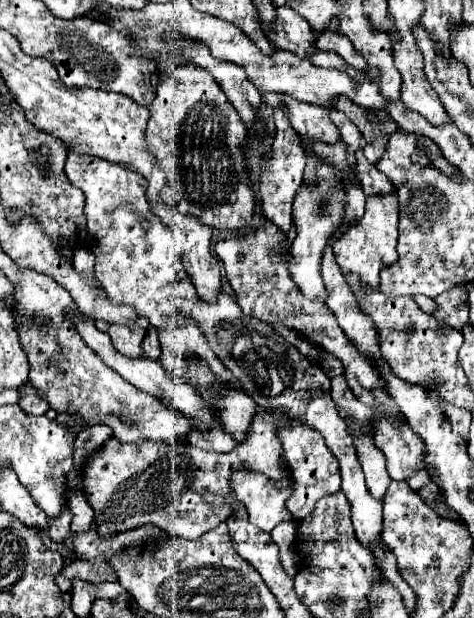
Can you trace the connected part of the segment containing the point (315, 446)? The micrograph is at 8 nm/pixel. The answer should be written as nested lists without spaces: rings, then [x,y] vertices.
[[[293,423],[291,427],[279,429],[279,441],[283,443],[283,455],[291,465],[291,473],[297,485],[293,497],[287,501],[287,509],[295,519],[305,519],[313,513],[317,499],[339,491],[341,487],[339,467],[335,463],[335,457],[327,451],[327,445],[319,435],[319,431],[311,429],[305,423]]]

